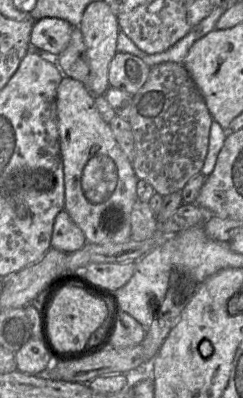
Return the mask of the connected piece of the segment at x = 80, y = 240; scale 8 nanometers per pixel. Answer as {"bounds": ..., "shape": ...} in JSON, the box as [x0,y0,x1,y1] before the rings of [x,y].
{"bounds":[51,209,87,253],"shape":[[[63,209],[54,221],[51,248],[64,253],[80,250],[87,243],[83,231],[73,222]]]}

